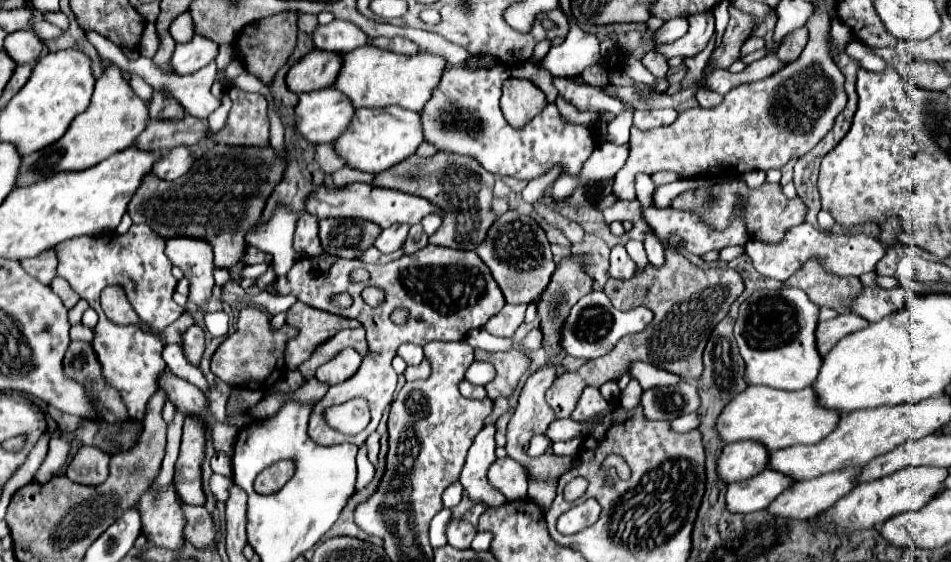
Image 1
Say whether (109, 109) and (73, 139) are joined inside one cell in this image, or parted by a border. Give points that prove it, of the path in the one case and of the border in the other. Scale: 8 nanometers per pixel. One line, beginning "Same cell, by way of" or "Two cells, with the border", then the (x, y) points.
Same cell, by way of (108, 116)

